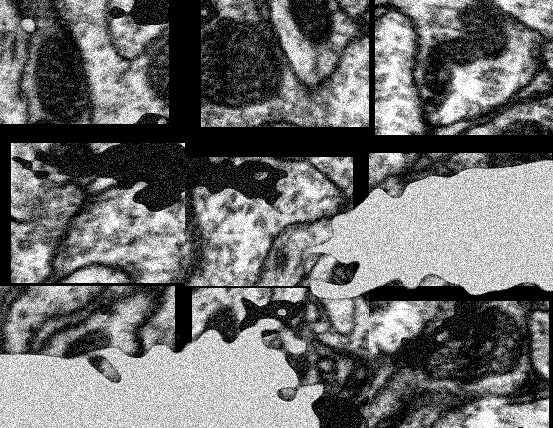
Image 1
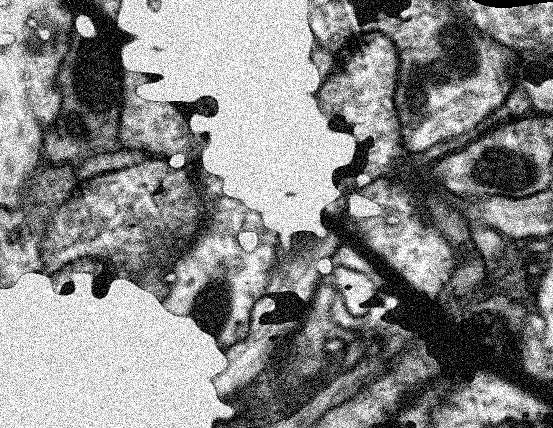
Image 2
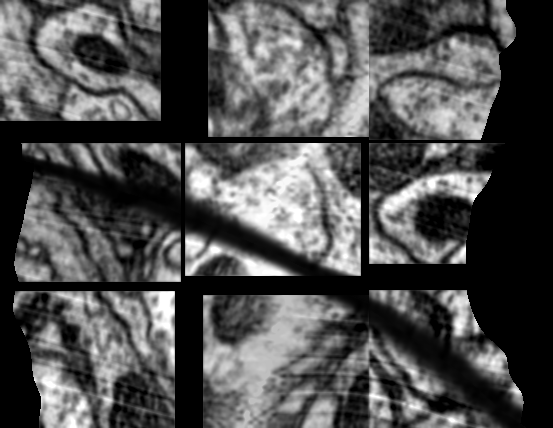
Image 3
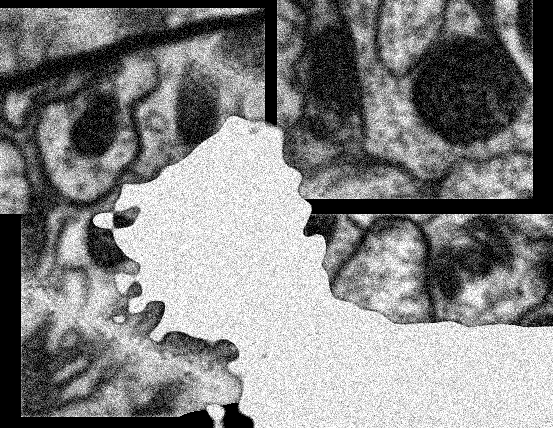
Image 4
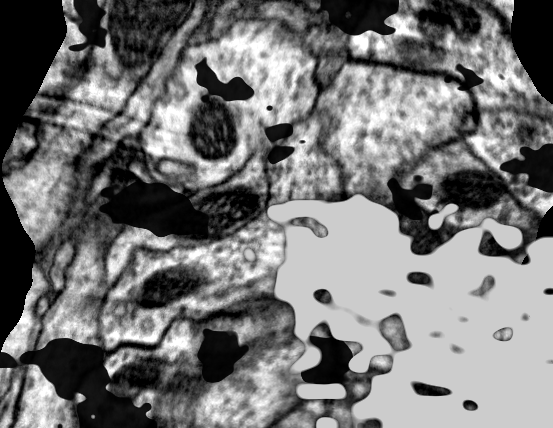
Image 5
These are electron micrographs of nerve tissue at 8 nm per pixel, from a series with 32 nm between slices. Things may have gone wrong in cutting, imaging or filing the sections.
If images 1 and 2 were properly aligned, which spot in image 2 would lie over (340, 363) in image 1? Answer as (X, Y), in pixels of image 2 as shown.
(352, 345)

